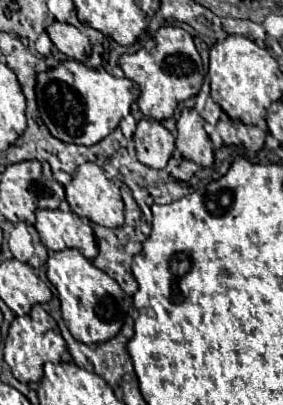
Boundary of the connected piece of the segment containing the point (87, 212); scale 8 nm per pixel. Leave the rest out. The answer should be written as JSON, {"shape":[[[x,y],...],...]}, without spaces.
{"shape":[[[85,163],[77,169],[73,181],[65,187],[65,199],[79,217],[87,217],[103,227],[123,225],[123,199],[119,187],[115,187],[95,163]]]}

